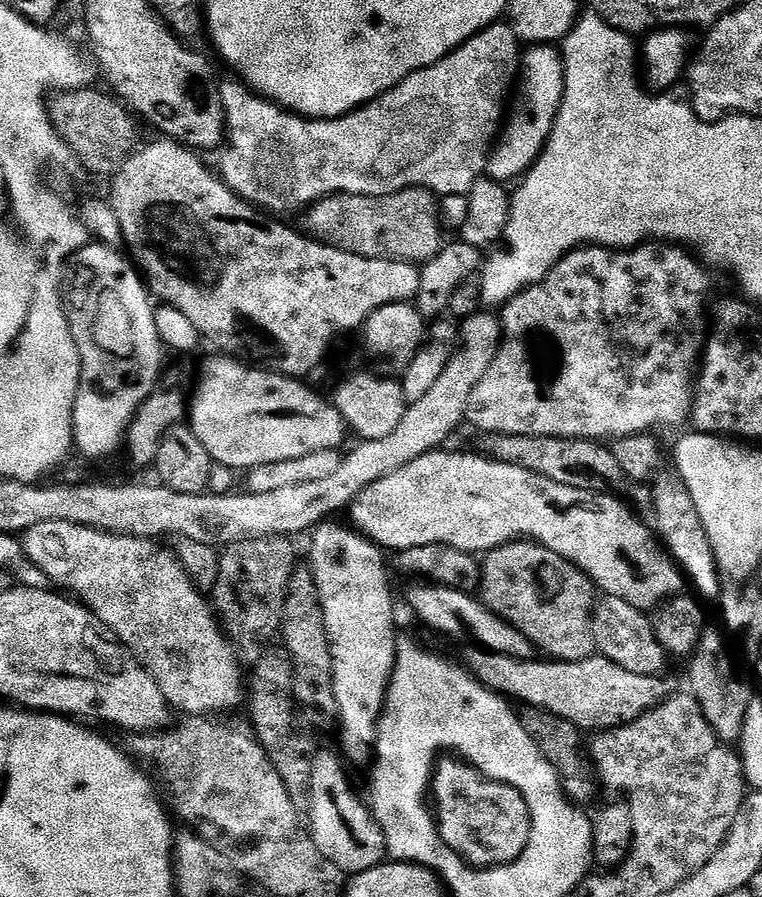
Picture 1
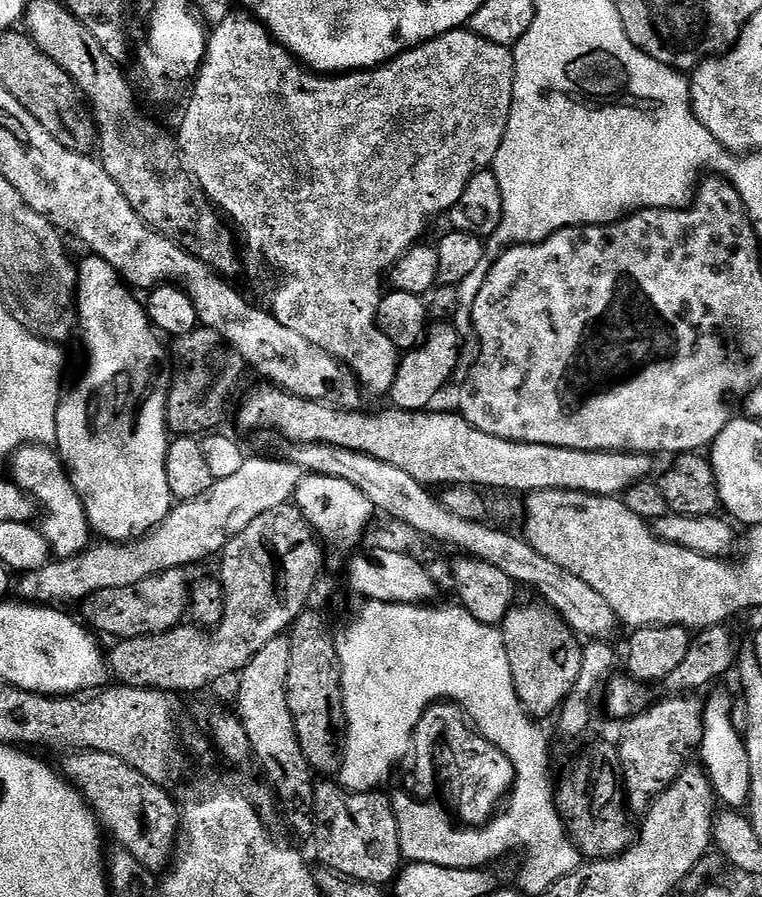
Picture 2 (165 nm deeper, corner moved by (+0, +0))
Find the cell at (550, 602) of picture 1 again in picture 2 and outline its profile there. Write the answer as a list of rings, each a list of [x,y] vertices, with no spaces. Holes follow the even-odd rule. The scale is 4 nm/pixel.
[[[517,603],[506,614],[502,625],[506,654],[514,674],[514,690],[525,712],[537,721],[555,717],[563,703],[572,695],[582,670],[581,637],[577,636],[557,612],[543,603]]]

